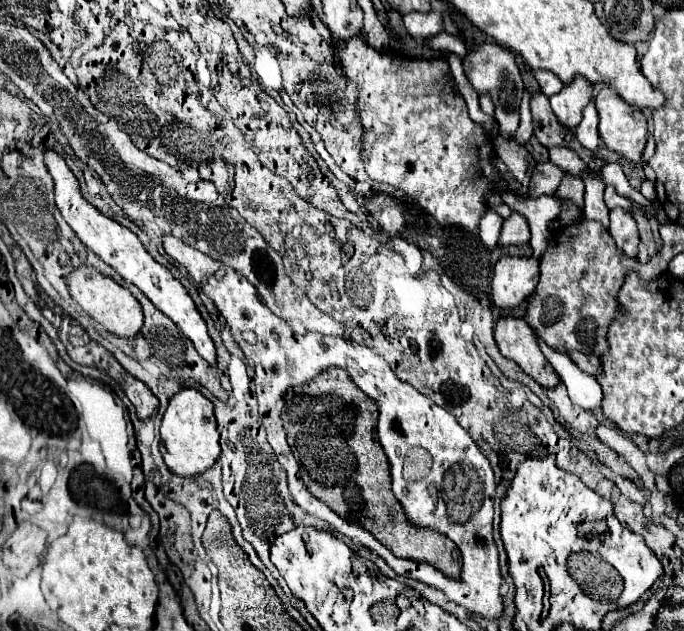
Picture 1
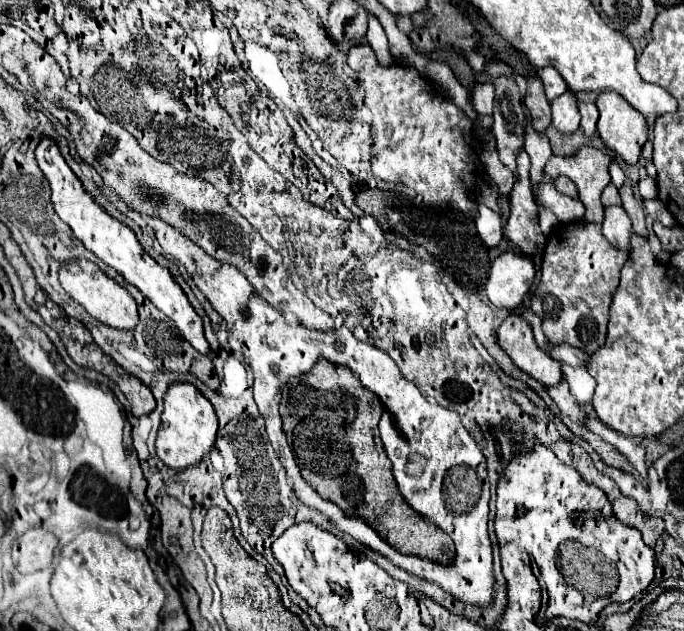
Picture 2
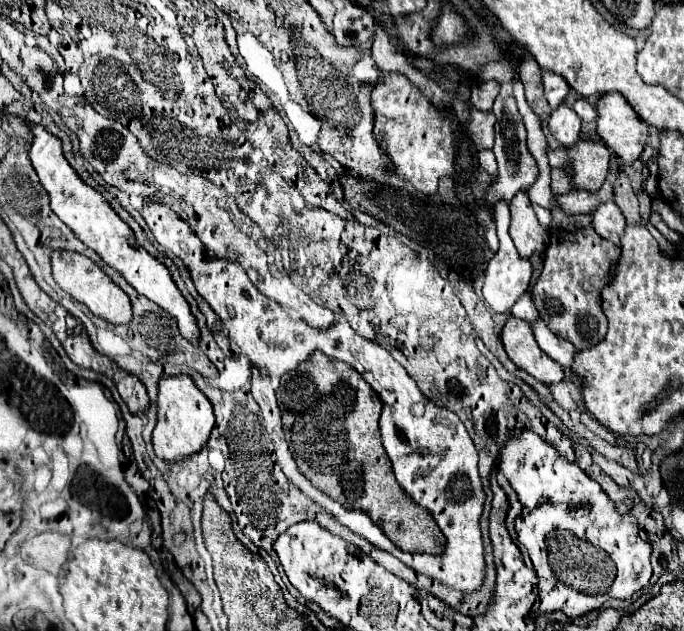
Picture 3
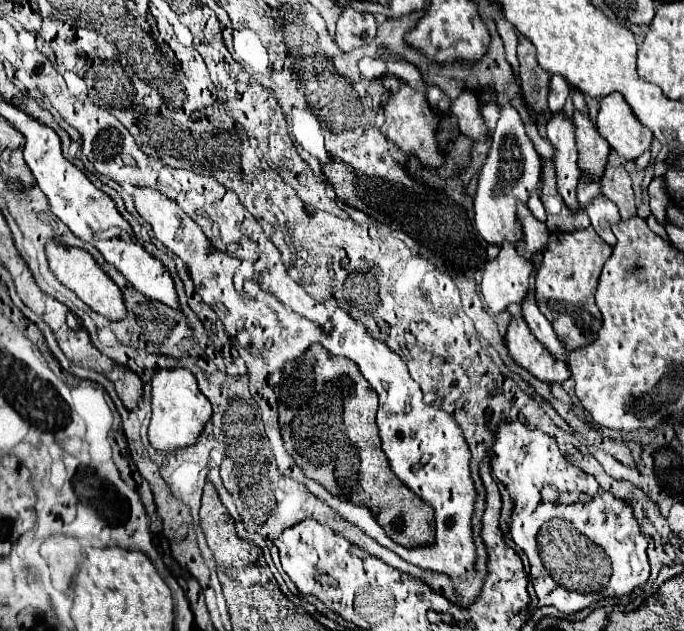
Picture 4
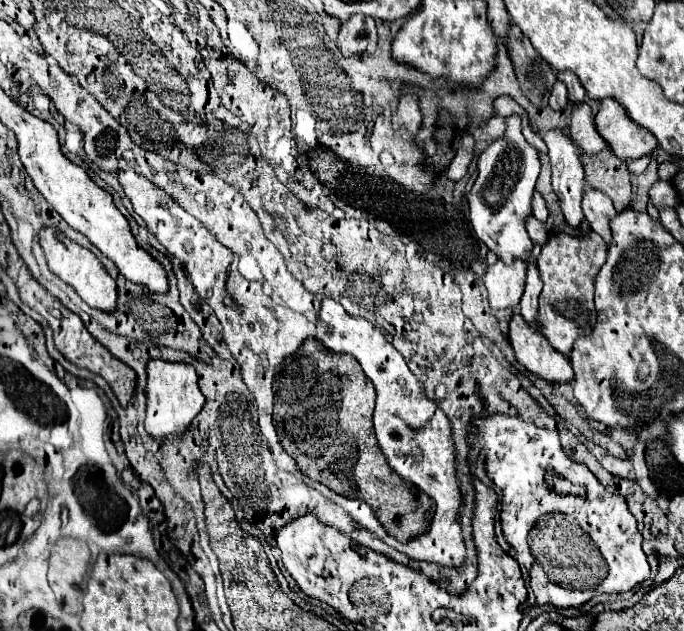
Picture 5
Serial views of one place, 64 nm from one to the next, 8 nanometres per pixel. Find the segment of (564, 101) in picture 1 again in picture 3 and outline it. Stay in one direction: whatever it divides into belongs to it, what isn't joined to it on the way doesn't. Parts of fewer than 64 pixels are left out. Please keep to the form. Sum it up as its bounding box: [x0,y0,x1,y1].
[548,102,582,148]

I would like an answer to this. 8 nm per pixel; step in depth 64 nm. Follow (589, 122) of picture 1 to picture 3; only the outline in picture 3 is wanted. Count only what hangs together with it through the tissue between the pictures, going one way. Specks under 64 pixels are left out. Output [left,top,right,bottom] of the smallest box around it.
[574,100,598,122]

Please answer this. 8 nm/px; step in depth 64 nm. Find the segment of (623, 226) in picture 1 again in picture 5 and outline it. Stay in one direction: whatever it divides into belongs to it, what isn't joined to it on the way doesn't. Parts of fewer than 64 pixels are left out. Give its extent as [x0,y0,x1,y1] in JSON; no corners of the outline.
[582,190,616,244]

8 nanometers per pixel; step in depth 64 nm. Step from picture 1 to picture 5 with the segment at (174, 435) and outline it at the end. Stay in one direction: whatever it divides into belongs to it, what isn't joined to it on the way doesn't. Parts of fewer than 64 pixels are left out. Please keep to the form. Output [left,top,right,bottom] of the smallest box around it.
[144,360,206,442]

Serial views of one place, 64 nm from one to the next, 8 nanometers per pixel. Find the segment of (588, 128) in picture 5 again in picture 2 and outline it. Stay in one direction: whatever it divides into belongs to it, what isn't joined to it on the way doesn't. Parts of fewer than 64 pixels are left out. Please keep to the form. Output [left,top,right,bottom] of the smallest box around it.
[544,146,612,222]

